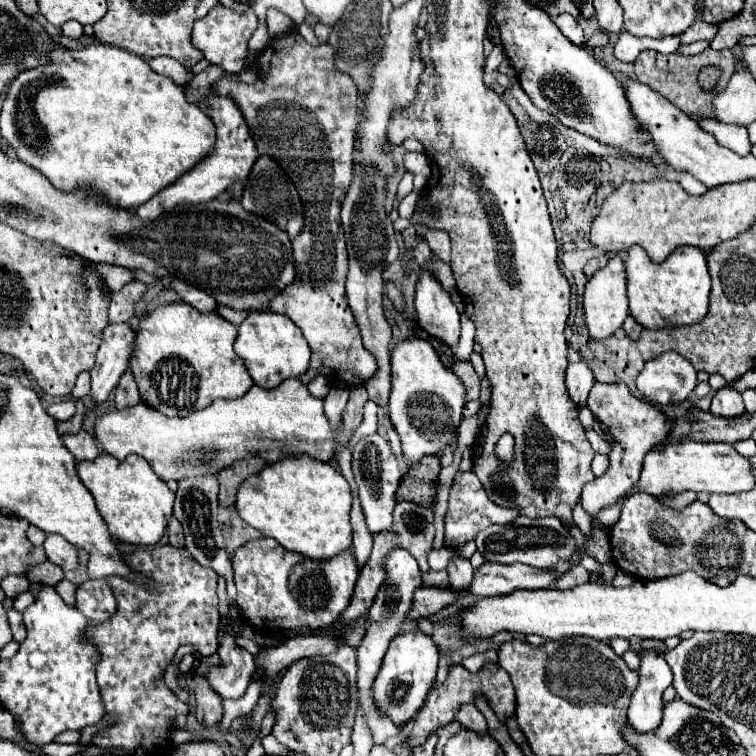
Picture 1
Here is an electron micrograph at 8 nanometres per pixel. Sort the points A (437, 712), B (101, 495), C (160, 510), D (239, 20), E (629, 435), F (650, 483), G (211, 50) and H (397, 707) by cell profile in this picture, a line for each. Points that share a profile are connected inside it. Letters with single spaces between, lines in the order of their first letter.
A
B C
D G
E
F
H

